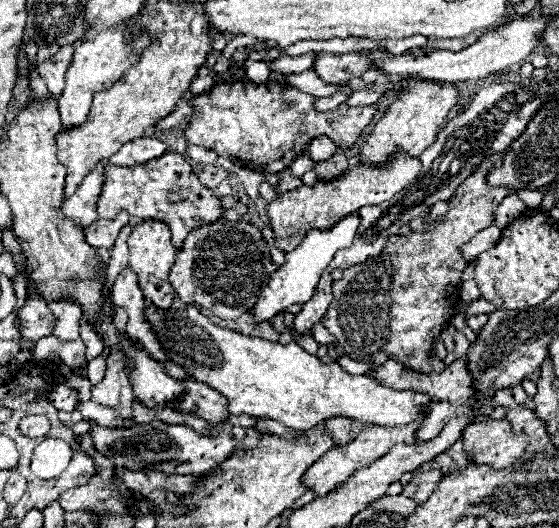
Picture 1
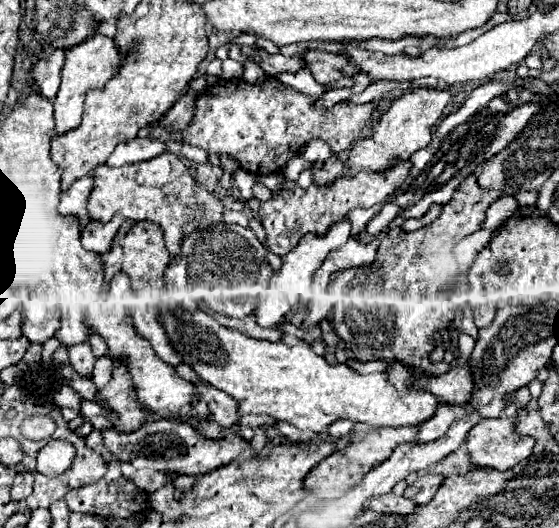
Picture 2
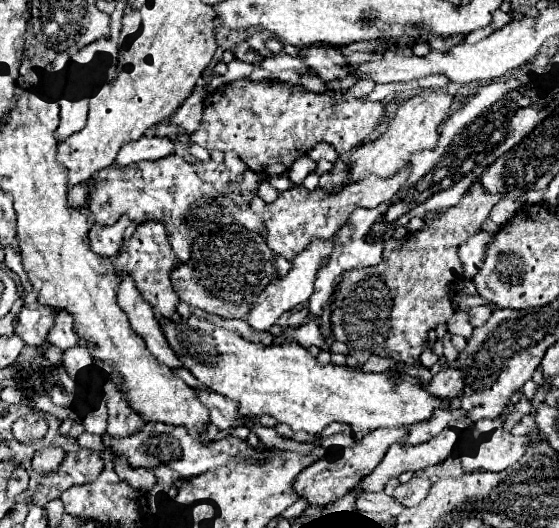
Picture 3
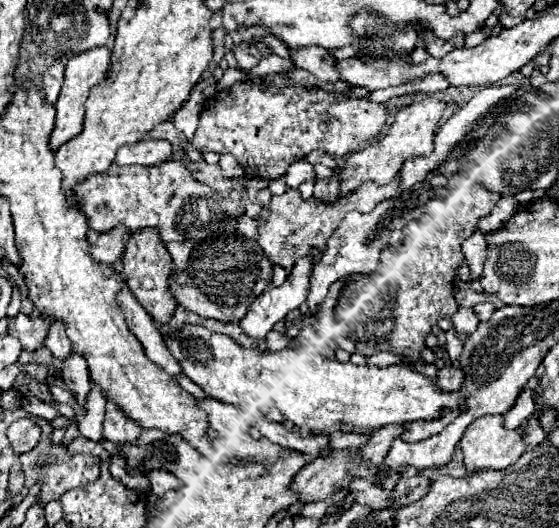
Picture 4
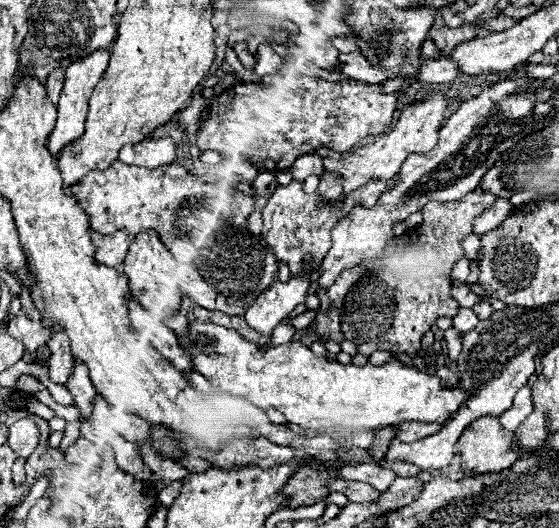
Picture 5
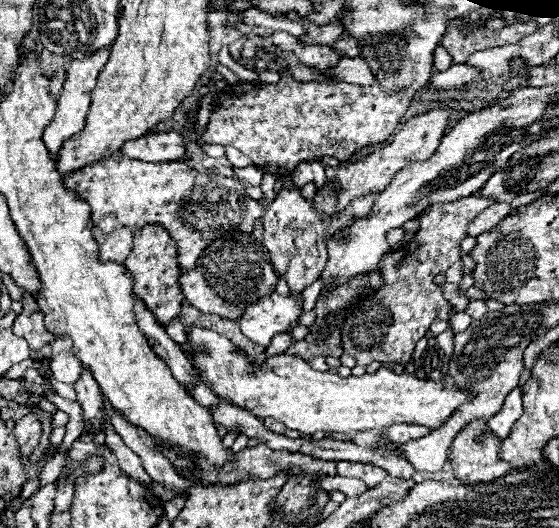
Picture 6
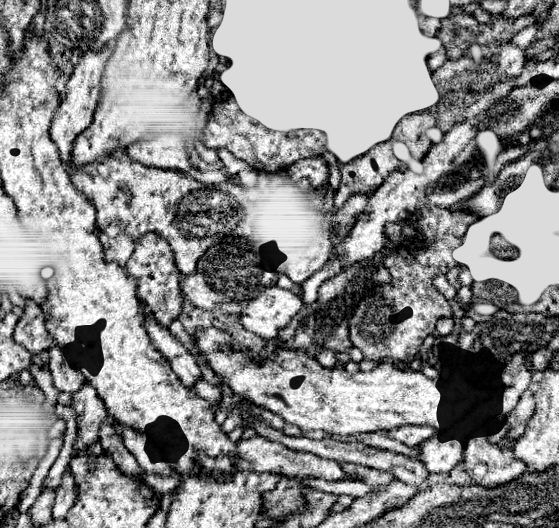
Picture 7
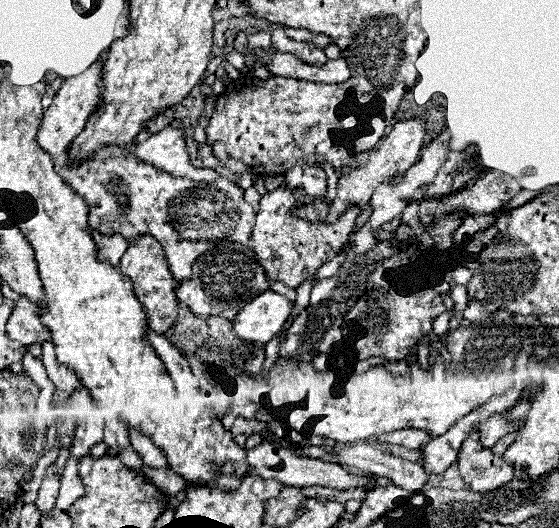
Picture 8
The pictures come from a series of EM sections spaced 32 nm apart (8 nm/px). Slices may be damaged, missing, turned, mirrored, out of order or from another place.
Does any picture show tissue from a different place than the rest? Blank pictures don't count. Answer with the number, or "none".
none

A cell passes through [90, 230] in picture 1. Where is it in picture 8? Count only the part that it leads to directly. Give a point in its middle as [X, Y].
[111, 248]

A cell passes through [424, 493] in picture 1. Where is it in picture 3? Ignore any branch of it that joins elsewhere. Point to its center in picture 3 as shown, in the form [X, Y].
[414, 493]

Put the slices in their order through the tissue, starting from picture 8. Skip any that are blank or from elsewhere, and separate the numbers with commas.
8, 7, 6, 5, 4, 3, 2, 1

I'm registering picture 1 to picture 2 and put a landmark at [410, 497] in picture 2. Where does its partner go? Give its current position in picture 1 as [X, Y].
[404, 497]

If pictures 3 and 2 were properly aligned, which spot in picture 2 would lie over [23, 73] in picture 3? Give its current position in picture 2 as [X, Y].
[17, 73]

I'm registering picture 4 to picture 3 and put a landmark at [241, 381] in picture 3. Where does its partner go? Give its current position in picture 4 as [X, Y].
[237, 385]

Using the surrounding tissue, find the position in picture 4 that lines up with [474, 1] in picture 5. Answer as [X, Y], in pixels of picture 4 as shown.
[468, 9]

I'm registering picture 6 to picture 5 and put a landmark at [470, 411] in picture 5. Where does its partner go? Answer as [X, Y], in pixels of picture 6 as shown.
[463, 414]

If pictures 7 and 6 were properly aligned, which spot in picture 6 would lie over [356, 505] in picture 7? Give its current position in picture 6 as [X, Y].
[351, 502]

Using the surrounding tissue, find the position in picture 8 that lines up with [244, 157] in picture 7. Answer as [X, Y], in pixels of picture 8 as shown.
[241, 156]

